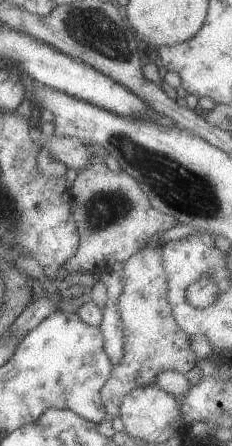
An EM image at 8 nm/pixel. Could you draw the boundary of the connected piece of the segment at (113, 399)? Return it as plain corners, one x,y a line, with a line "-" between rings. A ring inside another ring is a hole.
147,246
140,252
137,252
137,255
134,255
124,264
122,280
124,283
124,294
119,300
119,309
125,322
125,355
123,361
119,365
114,366
110,380
100,393
106,412
113,418
121,418
124,399
137,388
142,388
146,385
158,385
158,375
166,371
189,372
195,366
195,360
199,360
196,353
190,348
190,336
176,322
172,306
168,300
168,275
163,267
162,247
157,246
153,248

